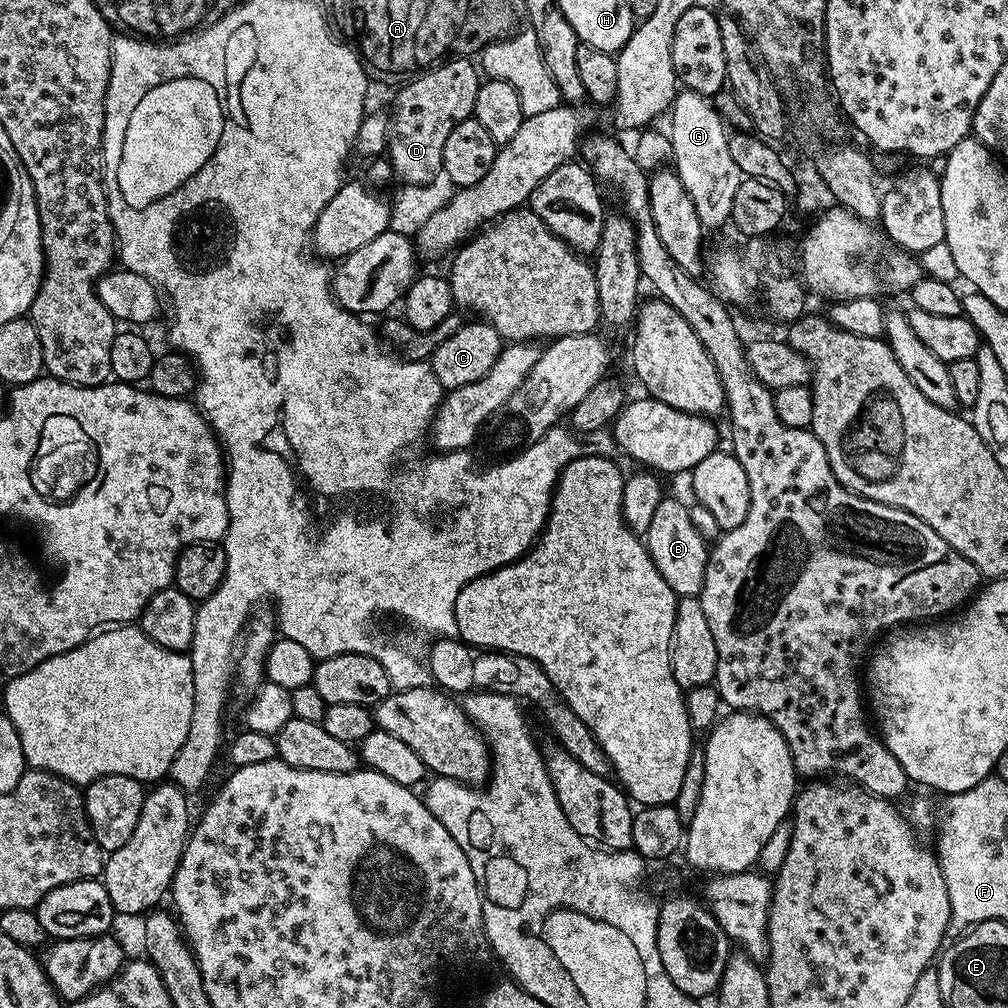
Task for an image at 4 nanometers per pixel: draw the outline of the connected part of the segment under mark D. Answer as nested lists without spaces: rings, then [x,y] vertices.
[[[468,58],[449,59],[405,83],[408,85],[396,96],[396,109],[391,109],[390,112],[390,139],[386,149],[392,162],[393,172],[400,180],[402,178],[401,181],[405,185],[426,184],[435,178],[440,169],[443,169],[446,138],[450,138],[450,130],[454,130],[458,122],[472,116],[474,98],[478,94],[481,83],[482,76],[477,65]]]

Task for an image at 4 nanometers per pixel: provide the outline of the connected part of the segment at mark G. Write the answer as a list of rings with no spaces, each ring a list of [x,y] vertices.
[[[684,90],[672,101],[671,116],[670,160],[682,186],[686,186],[686,194],[690,194],[690,202],[694,202],[694,210],[698,210],[698,218],[708,230],[727,225],[732,218],[734,194],[738,194],[742,173],[730,154],[729,133],[724,132],[726,124],[717,105],[707,96]]]

